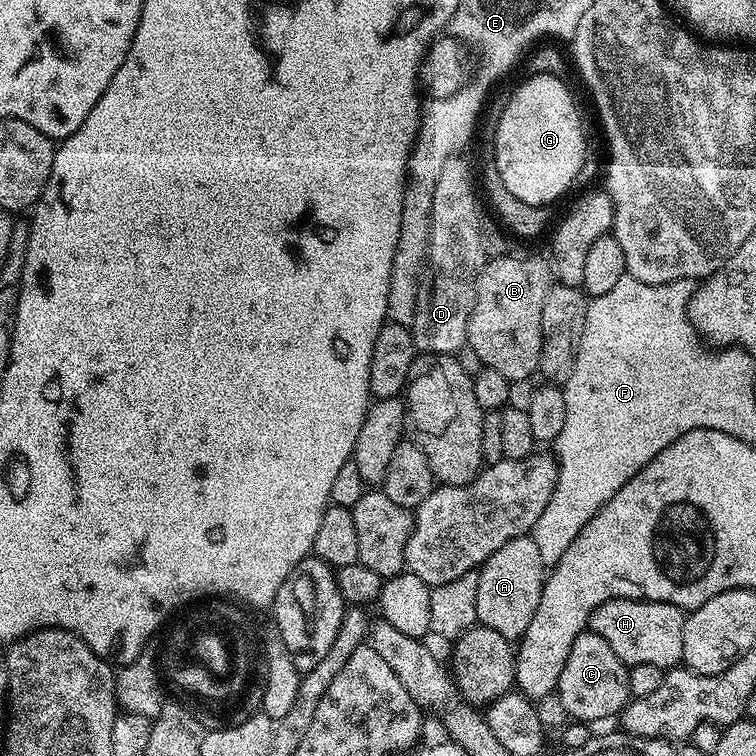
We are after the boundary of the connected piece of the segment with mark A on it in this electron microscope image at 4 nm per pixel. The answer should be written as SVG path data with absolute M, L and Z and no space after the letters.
M531 535L510 539L478 571L477 621L483 627L502 634L507 640L517 641L534 618L546 579L546 566L536 540Z

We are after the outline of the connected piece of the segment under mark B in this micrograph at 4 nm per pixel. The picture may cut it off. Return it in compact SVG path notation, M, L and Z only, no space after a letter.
M500 256L492 258L485 265L478 278L477 298L470 314L467 347L482 358L486 368L498 370L505 378L513 382L524 380L527 376L536 376L542 354L542 302L552 289L554 273L549 261L540 256Z

